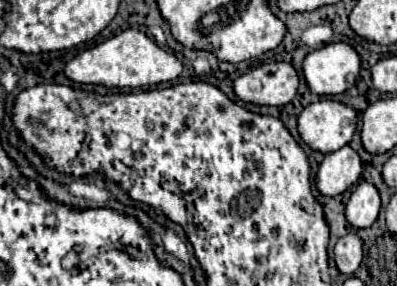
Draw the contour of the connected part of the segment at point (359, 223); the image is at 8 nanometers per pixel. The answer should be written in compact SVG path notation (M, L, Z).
M361 182L351 192L351 198L345 206L345 220L357 230L369 228L377 220L379 208L381 208L381 198L377 188L369 182Z

